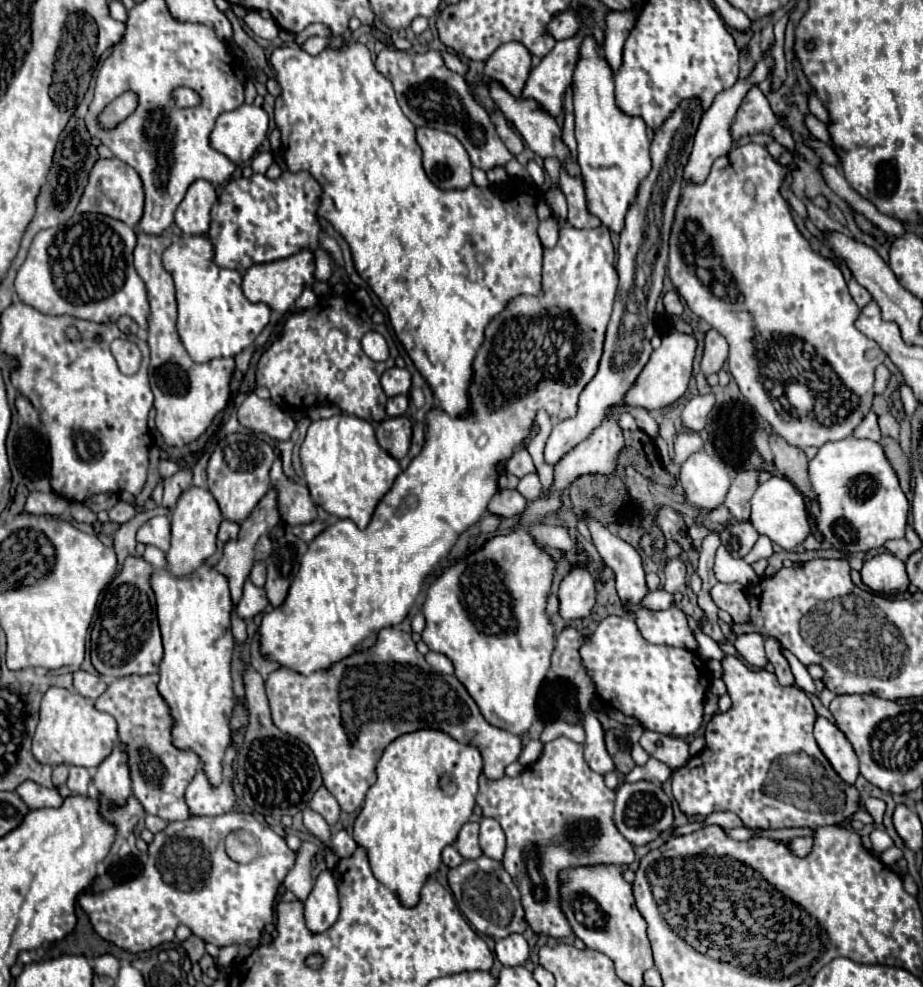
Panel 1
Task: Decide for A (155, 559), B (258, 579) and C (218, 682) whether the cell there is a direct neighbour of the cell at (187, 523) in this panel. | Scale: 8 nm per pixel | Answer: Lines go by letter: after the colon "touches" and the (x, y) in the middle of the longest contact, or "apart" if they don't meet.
A: touches (165, 559)
B: apart
C: touches (184, 576)

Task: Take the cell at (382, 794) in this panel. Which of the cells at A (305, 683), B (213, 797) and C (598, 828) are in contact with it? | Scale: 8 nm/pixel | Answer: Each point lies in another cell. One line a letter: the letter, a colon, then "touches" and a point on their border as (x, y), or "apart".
A: touches (413, 731)
B: apart
C: touches (478, 789)

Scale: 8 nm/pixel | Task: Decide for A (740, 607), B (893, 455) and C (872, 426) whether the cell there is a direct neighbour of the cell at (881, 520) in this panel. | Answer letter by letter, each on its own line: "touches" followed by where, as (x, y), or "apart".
A: apart
B: touches (891, 467)
C: touches (865, 438)

